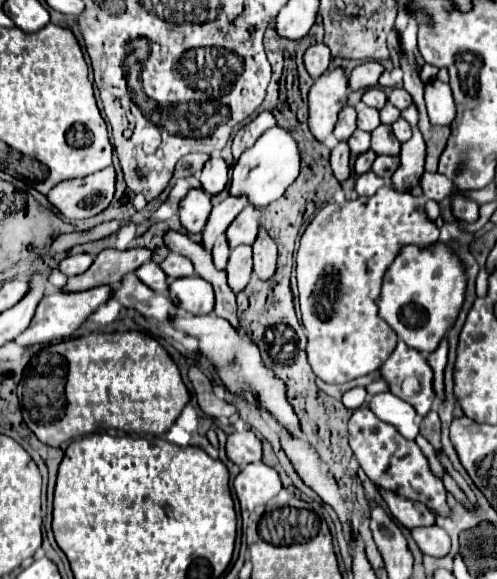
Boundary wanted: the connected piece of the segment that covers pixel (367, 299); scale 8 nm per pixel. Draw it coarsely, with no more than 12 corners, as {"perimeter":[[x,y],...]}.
{"perimeter":[[387,184],[327,203],[295,260],[309,364],[371,374],[397,334],[377,316],[401,246],[439,228]]}

